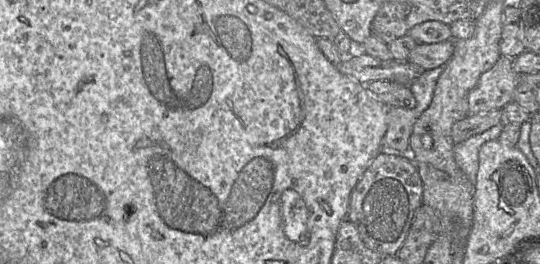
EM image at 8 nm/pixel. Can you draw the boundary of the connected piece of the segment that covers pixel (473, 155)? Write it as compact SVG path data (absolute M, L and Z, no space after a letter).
M498 124L454 146L454 159L460 170L476 187L479 168L479 151L483 144L498 140L505 124Z

